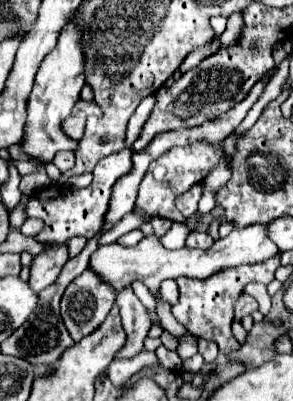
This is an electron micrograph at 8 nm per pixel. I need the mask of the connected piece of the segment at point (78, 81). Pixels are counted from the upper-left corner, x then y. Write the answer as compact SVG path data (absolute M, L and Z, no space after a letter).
M71 20L63 28L55 50L47 54L45 60L41 62L35 78L35 86L27 102L27 122L25 122L25 132L21 140L21 152L37 160L39 166L49 164L59 150L75 150L77 146L77 142L71 140L61 130L61 122L69 116L69 110L75 106L75 102L79 100L79 92L85 86L85 76L83 76L85 56L79 48L79 38L81 38L81 32L75 26L75 20Z

